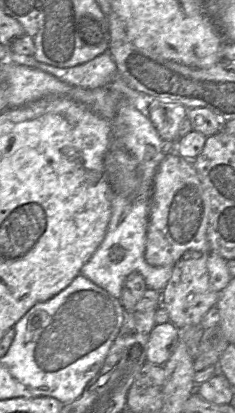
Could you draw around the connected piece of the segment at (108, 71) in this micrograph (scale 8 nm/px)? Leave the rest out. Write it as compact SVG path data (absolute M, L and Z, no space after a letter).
M108 51L74 67L59 68L38 61L37 69L71 86L83 88L102 87L117 77L115 61Z

